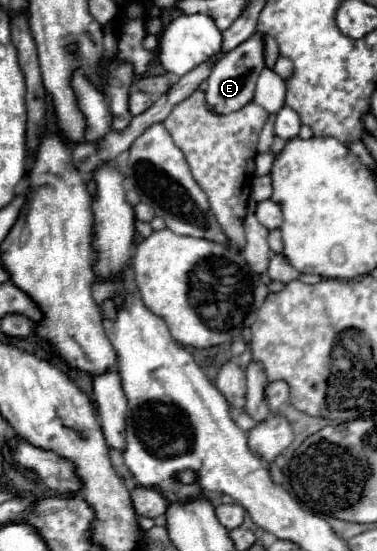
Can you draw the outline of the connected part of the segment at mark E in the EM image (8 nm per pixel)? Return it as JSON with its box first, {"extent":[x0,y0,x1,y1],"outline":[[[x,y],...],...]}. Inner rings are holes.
{"extent":[207,32,265,114],"outline":[[[255,32],[249,40],[245,40],[243,44],[239,44],[235,50],[227,52],[215,66],[213,72],[207,80],[207,104],[213,112],[217,114],[229,114],[235,110],[241,110],[245,104],[249,104],[253,100],[253,92],[255,92],[255,84],[257,84],[257,76],[261,74],[261,70],[265,68],[265,56],[263,56],[263,34]]]}

